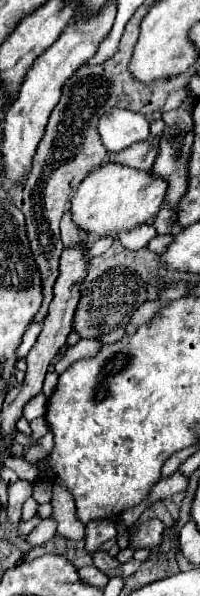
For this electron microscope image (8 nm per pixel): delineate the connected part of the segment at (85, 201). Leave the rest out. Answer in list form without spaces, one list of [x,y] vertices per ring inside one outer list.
[[[107,162],[81,182],[75,196],[71,198],[71,214],[73,220],[79,224],[79,228],[85,230],[87,234],[93,236],[103,236],[109,232],[119,234],[153,218],[163,204],[165,192],[167,182],[163,178],[153,176],[147,170],[135,170],[125,164]]]

